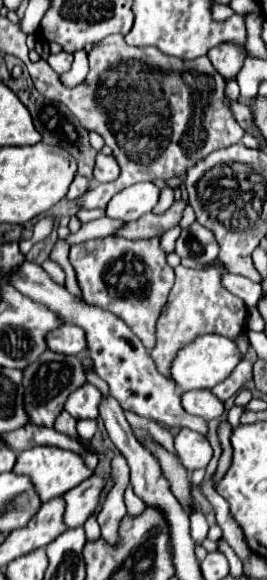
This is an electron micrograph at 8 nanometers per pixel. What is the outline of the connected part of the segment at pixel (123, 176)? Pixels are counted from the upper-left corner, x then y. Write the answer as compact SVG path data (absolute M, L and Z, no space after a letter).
M110 35L102 39L100 45L88 53L88 59L90 59L90 73L86 81L74 89L66 89L44 59L40 59L38 63L30 63L30 61L26 63L36 89L46 99L62 101L66 107L70 107L72 113L88 131L100 133L106 145L112 147L112 153L120 165L120 177L116 181L94 185L88 193L80 197L82 207L86 209L106 207L110 197L114 197L114 193L120 193L122 189L140 181L154 181L154 179L168 181L176 177L186 177L186 169L190 169L190 165L204 161L216 149L224 149L242 141L244 129L236 123L234 113L230 109L232 101L224 93L226 79L216 69L212 69L208 57L178 61L176 57L166 57L164 53L158 53L158 49L154 47L130 47L126 45L122 35Z

